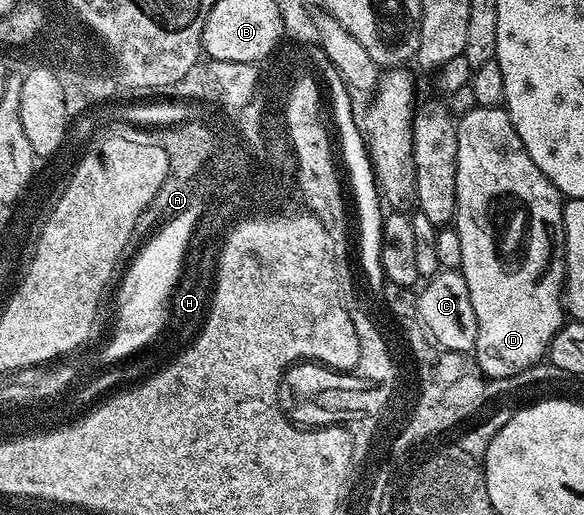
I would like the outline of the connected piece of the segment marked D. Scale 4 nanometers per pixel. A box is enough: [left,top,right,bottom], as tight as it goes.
[454,107,566,379]

